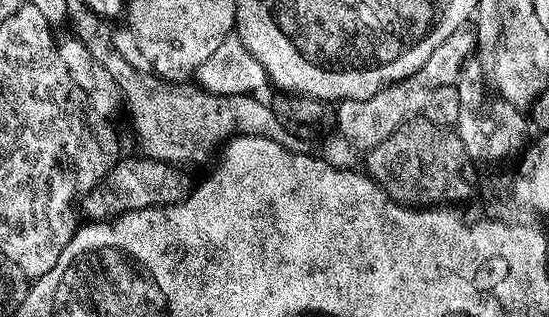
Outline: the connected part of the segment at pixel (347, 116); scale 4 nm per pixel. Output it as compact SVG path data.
M465 27L450 35L450 39L446 39L446 43L442 43L442 47L434 51L434 55L405 81L396 81L395 84L366 99L339 102L334 109L335 132L341 133L354 148L367 151L389 139L392 132L398 131L408 121L423 117L430 94L438 91L438 87L443 85L456 85L464 65L473 60L475 53L472 52L476 49L476 37L470 30L471 28Z

